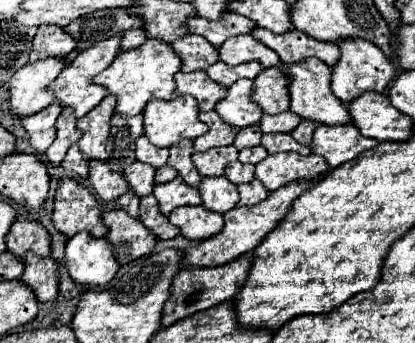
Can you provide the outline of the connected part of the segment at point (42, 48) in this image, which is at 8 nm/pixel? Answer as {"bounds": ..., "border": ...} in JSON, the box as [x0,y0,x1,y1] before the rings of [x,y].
{"bounds":[30,26,76,62],"border":[[[40,26],[34,40],[32,40],[32,52],[30,62],[44,60],[48,56],[52,58],[64,58],[76,48],[76,42],[70,34],[66,34],[58,26]]]}

